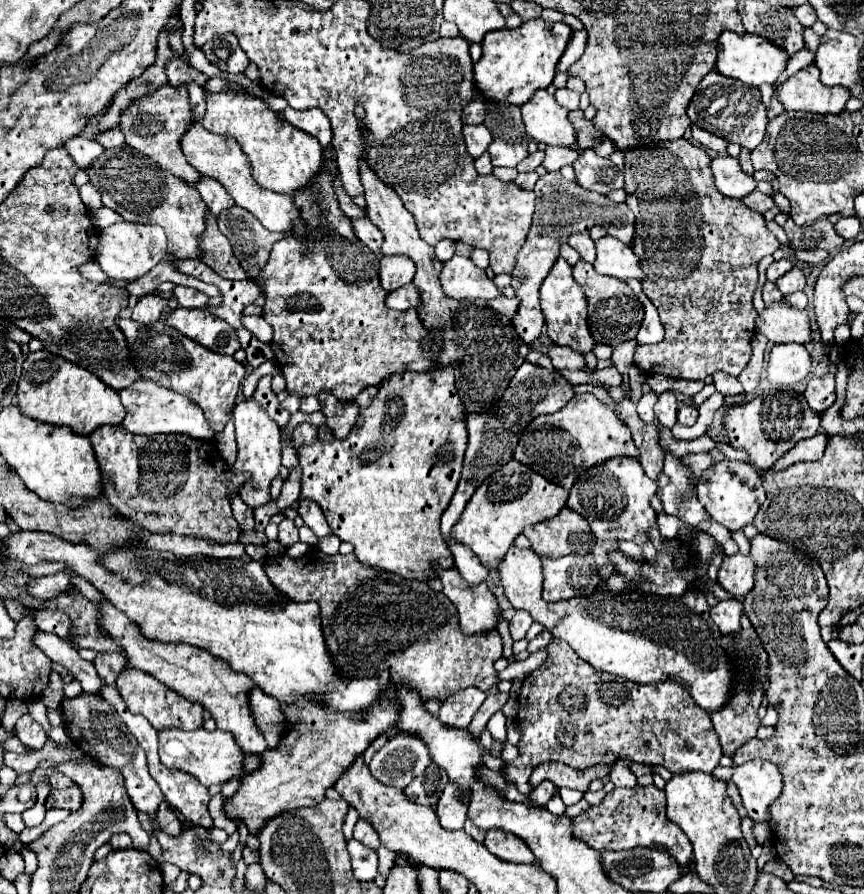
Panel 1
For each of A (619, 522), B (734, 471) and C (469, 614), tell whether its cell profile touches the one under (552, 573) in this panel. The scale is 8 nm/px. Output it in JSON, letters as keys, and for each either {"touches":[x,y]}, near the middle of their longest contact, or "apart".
{"A":{"touches":[596,567]},"B":"apart","C":"apart"}

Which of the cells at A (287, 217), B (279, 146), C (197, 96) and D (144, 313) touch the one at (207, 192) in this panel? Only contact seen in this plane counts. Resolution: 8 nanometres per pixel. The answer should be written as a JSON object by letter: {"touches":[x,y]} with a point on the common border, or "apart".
{"A":{"touches":[222,187]},"B":"apart","C":"apart","D":"apart"}

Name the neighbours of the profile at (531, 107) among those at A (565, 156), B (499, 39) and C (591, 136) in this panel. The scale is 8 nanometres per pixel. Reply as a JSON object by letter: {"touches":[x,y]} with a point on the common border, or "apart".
{"A":{"touches":[561,145]},"B":{"touches":[533,95]},"C":{"touches":[574,128]}}

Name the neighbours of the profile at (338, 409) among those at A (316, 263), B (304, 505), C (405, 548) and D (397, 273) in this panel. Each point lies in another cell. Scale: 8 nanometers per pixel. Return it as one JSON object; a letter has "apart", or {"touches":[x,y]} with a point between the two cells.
{"A":{"touches":[334,395]},"B":"apart","C":{"touches":[350,430]},"D":"apart"}

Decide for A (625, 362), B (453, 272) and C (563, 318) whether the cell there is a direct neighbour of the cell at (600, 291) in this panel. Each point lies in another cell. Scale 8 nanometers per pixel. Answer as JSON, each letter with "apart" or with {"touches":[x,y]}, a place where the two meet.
{"A":{"touches":[624,342]},"B":"apart","C":{"touches":[587,304]}}

